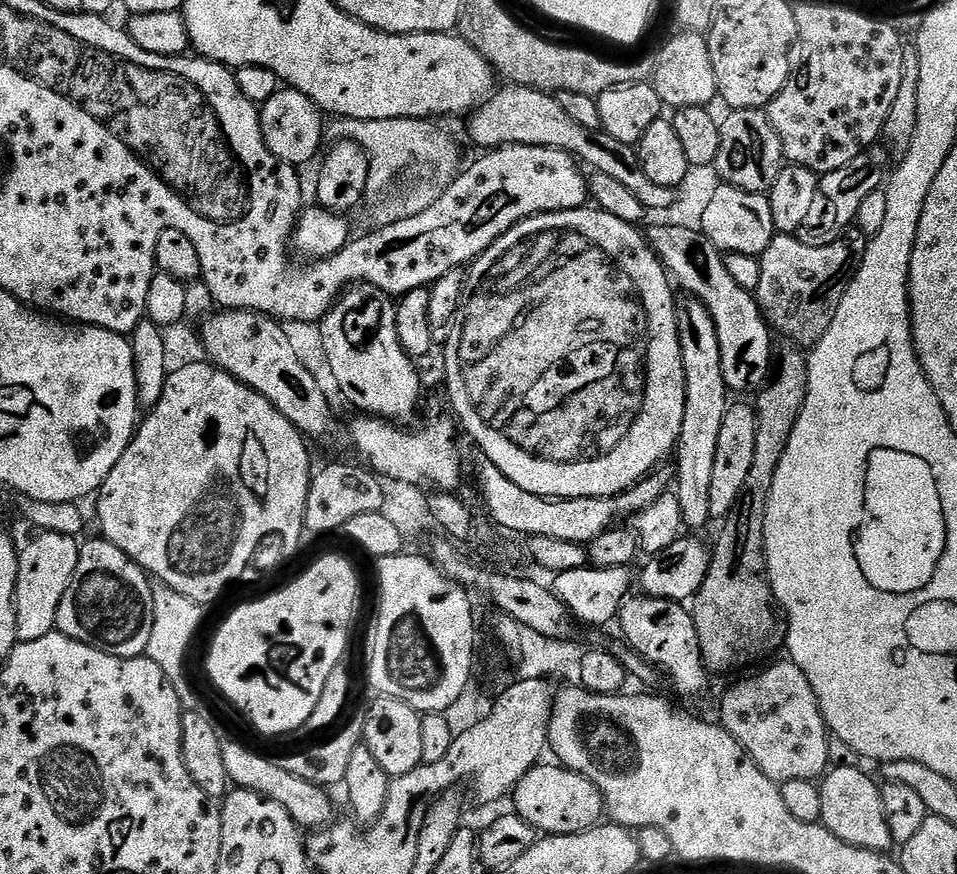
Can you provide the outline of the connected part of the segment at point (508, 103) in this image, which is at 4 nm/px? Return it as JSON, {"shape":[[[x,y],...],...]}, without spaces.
{"shape":[[[504,86],[493,91],[492,95],[467,117],[468,136],[477,144],[480,150],[495,150],[521,144],[522,146],[542,146],[557,148],[576,157],[577,161],[589,164],[596,174],[610,174],[619,184],[626,186],[644,209],[661,209],[670,207],[677,198],[677,189],[658,186],[650,182],[640,168],[638,152],[633,145],[618,142],[618,138],[610,138],[603,130],[585,130],[572,121],[562,110],[559,99],[536,88],[521,88],[519,86]]]}

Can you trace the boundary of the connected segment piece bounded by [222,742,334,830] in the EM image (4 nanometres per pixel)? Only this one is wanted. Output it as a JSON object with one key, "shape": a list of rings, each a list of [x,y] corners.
{"shape":[[[224,744],[222,762],[226,762],[226,774],[236,788],[244,788],[247,792],[257,792],[270,802],[278,802],[282,810],[292,815],[292,821],[301,830],[319,830],[333,823],[332,800],[323,787],[304,778],[296,777],[287,770],[282,770],[275,759],[267,760],[256,752],[251,752],[244,744]]]}

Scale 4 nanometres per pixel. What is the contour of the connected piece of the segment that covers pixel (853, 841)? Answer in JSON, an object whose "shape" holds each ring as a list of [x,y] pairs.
{"shape":[[[835,768],[819,781],[822,794],[820,823],[830,830],[830,834],[850,846],[887,853],[893,843],[882,814],[880,784],[872,781],[860,768]]]}

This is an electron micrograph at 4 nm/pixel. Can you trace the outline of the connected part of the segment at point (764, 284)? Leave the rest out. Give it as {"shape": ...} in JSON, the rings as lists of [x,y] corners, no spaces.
{"shape":[[[777,234],[773,236],[770,246],[766,246],[766,250],[758,257],[760,277],[754,293],[757,305],[773,333],[781,332],[788,339],[785,341],[804,350],[811,349],[820,341],[822,334],[826,334],[838,302],[843,298],[844,289],[848,286],[848,263],[852,260],[852,252],[842,241],[834,240],[809,244],[796,234]]]}

